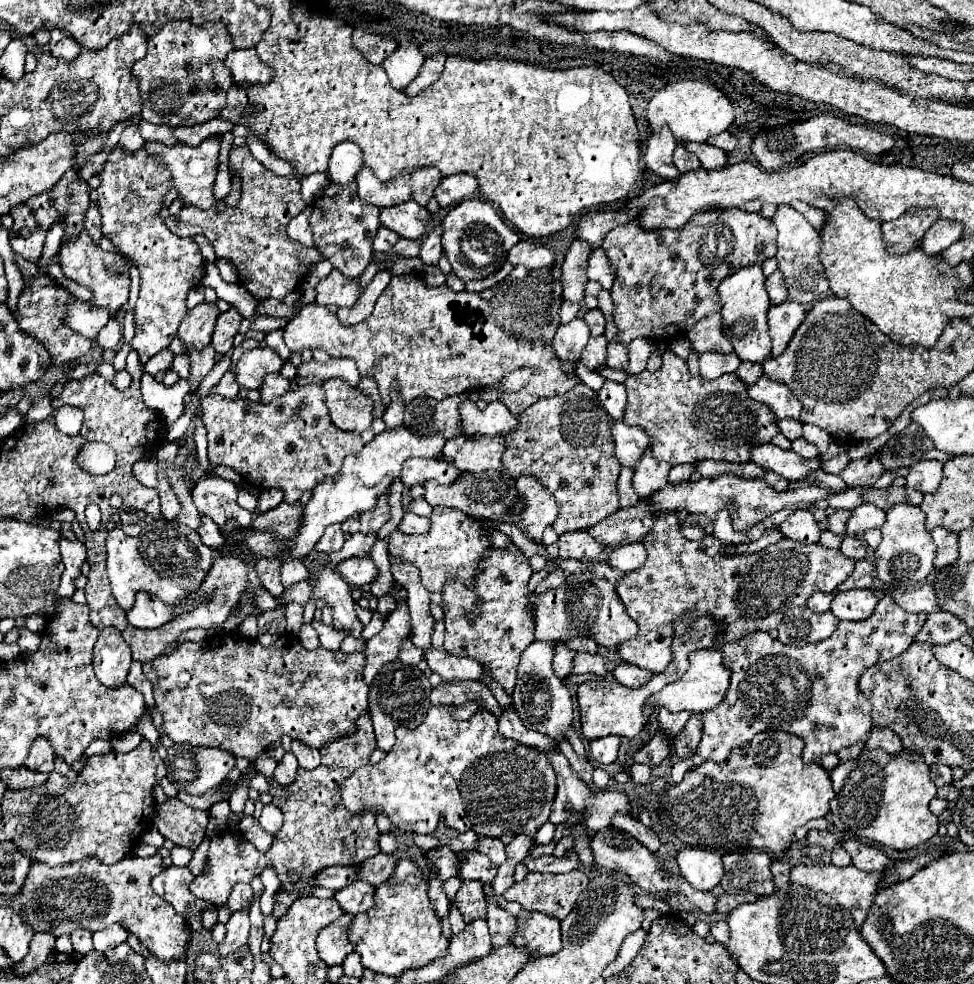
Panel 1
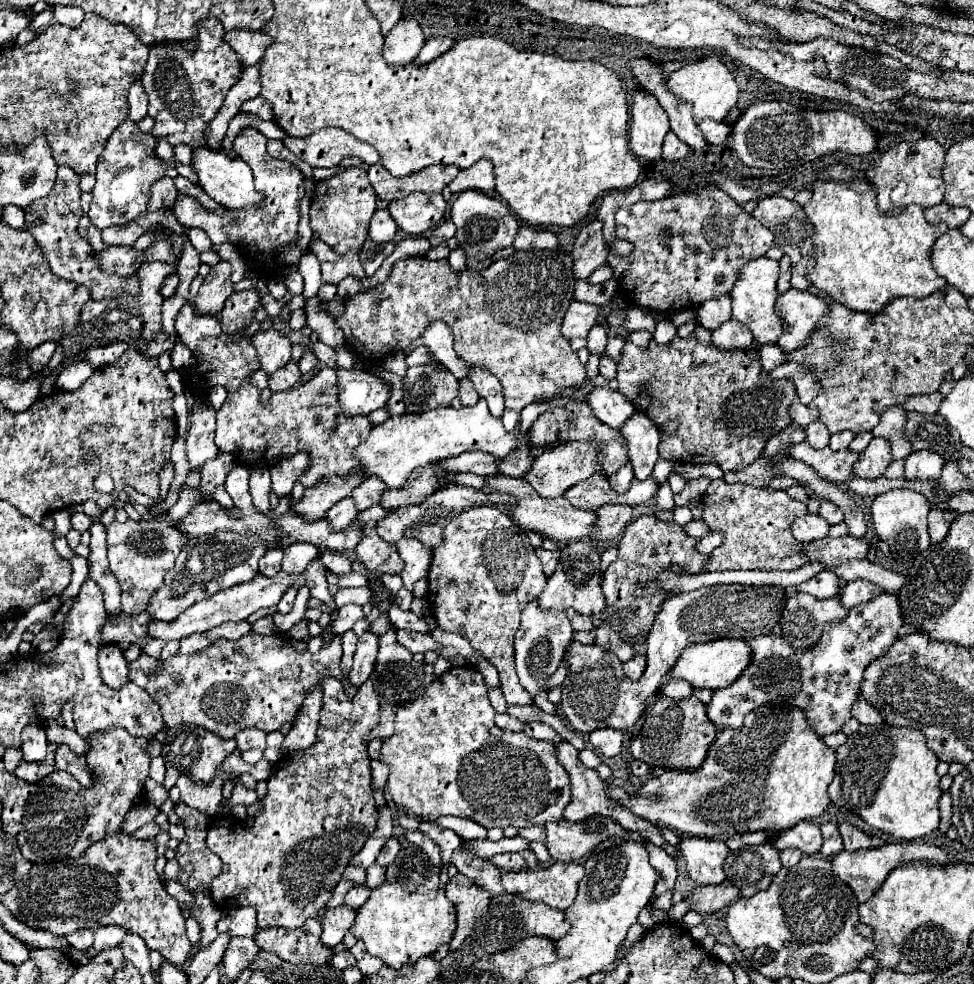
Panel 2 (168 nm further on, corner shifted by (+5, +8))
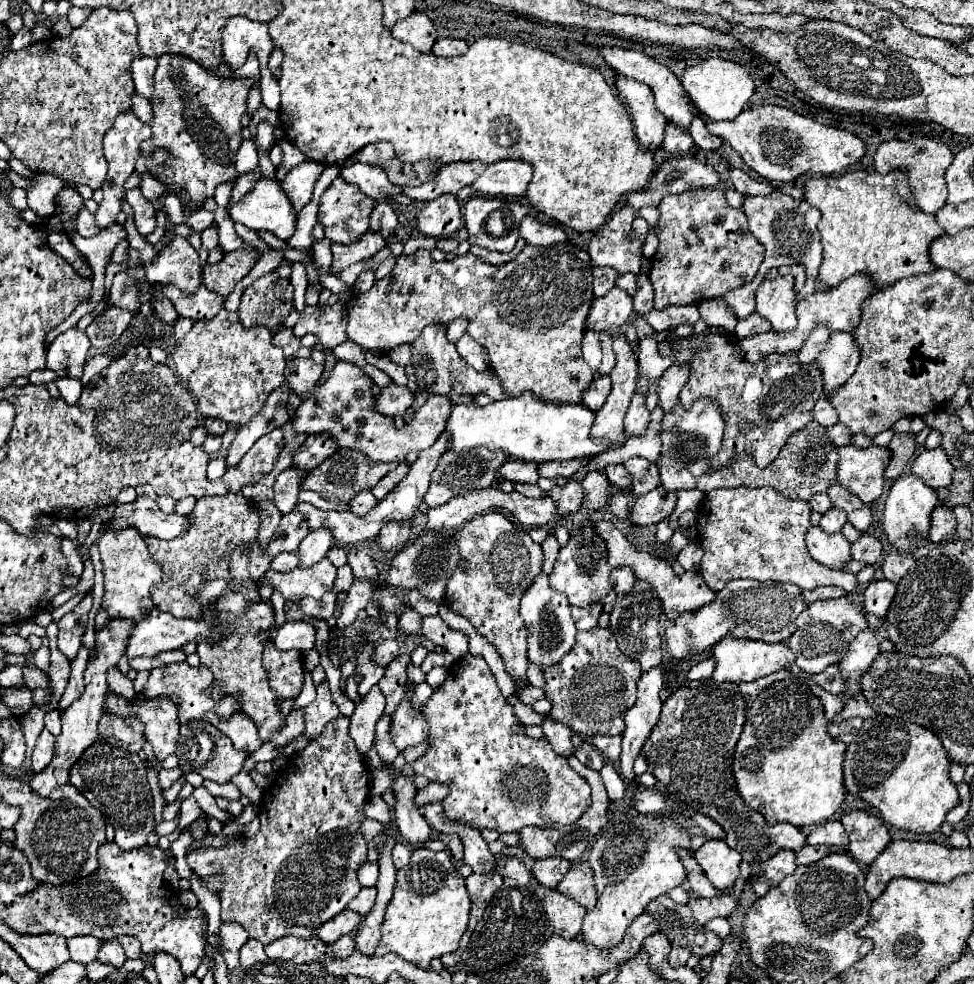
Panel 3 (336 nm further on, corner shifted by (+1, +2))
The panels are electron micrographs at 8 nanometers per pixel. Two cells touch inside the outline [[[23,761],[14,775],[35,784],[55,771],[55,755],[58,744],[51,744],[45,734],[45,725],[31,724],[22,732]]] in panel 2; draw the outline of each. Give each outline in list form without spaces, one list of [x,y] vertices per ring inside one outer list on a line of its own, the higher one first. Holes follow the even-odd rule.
[[[31,724],[22,732],[23,761],[29,763],[42,762],[47,755],[49,741],[45,734],[45,725]]]
[[[49,743],[44,761],[36,763],[22,761],[13,774],[21,778],[21,780],[32,784],[39,782],[39,780],[55,771],[55,755],[58,747],[58,744]]]

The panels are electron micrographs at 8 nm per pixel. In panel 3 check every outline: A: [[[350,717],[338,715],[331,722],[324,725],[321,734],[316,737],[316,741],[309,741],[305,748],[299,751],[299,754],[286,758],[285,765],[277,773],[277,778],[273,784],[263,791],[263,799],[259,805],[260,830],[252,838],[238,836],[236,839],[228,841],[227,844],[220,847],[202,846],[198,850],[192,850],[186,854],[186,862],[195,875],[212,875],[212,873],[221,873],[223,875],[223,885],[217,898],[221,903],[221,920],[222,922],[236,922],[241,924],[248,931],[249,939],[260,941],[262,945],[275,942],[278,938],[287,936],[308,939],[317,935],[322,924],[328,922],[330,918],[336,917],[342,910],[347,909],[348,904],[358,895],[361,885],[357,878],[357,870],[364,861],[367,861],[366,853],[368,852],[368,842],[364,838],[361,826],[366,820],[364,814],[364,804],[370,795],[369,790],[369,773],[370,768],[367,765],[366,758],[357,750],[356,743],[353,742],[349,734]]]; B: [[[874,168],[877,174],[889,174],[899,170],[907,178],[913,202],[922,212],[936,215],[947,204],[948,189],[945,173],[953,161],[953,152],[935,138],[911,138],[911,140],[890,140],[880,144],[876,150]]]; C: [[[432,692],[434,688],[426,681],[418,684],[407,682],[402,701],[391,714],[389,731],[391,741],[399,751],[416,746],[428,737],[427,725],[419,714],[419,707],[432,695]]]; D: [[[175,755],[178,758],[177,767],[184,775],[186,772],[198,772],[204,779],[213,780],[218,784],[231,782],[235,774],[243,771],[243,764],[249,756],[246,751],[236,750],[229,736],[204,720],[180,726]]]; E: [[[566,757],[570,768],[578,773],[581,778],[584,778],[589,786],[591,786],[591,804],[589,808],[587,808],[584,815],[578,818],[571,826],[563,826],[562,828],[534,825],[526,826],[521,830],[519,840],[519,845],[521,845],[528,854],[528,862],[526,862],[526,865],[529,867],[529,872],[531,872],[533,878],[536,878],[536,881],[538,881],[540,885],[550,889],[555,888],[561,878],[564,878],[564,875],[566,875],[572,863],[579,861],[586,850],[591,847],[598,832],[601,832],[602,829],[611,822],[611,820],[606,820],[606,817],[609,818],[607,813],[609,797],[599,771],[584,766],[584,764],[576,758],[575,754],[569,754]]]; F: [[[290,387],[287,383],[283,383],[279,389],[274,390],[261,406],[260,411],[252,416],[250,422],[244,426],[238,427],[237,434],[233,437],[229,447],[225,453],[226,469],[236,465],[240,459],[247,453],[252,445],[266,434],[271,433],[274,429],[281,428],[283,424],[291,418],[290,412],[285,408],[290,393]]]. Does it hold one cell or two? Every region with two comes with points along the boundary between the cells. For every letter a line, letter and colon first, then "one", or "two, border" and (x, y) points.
A: one
B: one
C: two, border (414, 684), (411, 704), (418, 711)
D: one
E: two, border (528, 860), (555, 855), (564, 857), (571, 863)
F: one

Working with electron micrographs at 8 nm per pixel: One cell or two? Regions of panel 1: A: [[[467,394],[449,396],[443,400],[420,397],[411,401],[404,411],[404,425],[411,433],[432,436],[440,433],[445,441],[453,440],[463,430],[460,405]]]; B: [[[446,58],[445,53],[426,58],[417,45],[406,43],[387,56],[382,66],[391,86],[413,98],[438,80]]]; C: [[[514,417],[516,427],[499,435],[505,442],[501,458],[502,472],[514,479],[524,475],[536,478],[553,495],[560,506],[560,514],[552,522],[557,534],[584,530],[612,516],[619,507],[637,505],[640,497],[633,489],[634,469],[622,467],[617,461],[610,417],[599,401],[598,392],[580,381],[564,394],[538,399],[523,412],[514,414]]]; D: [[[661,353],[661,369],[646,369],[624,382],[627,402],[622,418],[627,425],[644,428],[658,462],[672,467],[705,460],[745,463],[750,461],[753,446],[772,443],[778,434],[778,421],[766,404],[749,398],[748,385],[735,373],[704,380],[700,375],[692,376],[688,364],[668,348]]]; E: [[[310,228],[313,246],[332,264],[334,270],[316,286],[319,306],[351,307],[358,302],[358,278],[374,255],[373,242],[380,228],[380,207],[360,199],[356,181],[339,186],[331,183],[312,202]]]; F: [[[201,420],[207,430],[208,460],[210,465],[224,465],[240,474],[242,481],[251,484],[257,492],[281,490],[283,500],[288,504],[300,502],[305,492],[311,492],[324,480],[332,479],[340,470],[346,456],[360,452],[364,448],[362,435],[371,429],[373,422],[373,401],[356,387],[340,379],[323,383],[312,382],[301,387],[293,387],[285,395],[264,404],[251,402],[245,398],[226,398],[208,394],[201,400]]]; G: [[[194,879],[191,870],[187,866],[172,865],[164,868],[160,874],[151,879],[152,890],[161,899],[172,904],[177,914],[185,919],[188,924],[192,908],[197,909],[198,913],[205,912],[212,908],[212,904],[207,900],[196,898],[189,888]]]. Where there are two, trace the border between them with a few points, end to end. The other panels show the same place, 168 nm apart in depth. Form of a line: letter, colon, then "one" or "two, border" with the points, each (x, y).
A: one
B: two, border (426, 58), (420, 65), (417, 74), (404, 88), (405, 90)
C: two, border (622, 467), (615, 486), (620, 506)
D: one
E: two, border (334, 269), (337, 269), (348, 279), (357, 279)
F: two, border (322, 383), (324, 404), (332, 423), (340, 429), (361, 435)
G: one

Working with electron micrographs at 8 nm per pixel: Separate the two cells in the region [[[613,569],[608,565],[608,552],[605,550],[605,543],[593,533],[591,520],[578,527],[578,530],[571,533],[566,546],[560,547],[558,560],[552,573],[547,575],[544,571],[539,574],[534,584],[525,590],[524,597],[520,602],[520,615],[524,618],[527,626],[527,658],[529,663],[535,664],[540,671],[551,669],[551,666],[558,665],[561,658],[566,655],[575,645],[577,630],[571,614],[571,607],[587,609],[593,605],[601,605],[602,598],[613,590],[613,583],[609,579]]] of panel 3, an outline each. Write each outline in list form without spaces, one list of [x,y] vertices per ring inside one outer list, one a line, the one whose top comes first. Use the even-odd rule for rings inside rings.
[[[587,519],[576,532],[571,533],[566,546],[560,547],[554,570],[549,574],[549,585],[555,593],[565,594],[570,607],[587,609],[593,605],[601,605],[600,600],[613,590],[613,583],[609,579],[611,572],[613,569],[608,565],[605,543],[593,533],[591,520]]]
[[[544,571],[539,574],[534,584],[525,590],[519,612],[527,626],[527,658],[529,663],[535,664],[542,672],[551,669],[551,666],[558,665],[561,658],[574,647],[577,630],[565,594],[552,591],[549,585],[549,575]]]

